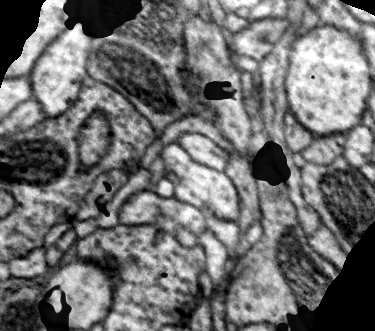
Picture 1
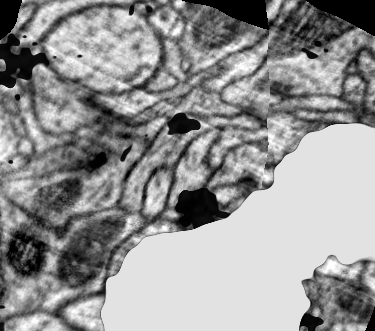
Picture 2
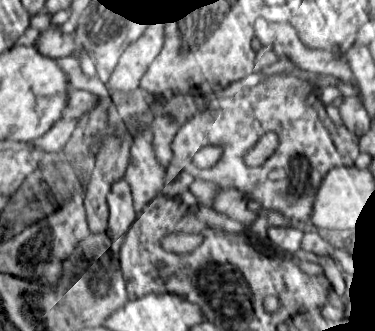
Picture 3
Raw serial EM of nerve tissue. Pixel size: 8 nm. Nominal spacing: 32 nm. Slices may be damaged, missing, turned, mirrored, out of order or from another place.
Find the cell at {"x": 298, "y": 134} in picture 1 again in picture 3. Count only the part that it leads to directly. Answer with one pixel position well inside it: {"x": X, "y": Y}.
{"x": 81, "y": 103}

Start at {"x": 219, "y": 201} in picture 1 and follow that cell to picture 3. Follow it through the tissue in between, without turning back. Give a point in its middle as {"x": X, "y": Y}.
{"x": 145, "y": 175}

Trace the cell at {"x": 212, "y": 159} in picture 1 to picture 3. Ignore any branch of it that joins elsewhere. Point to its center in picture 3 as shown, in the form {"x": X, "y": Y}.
{"x": 122, "y": 215}

